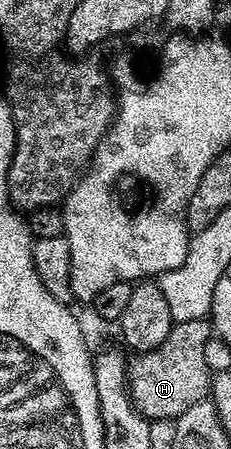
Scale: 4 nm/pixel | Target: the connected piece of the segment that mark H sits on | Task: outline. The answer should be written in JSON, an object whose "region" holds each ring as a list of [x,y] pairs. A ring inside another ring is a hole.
{"region":[[[205,319],[175,323],[168,338],[156,350],[131,355],[128,360],[128,391],[134,408],[151,422],[177,421],[211,391],[212,371],[206,365],[206,343],[212,328]]]}

